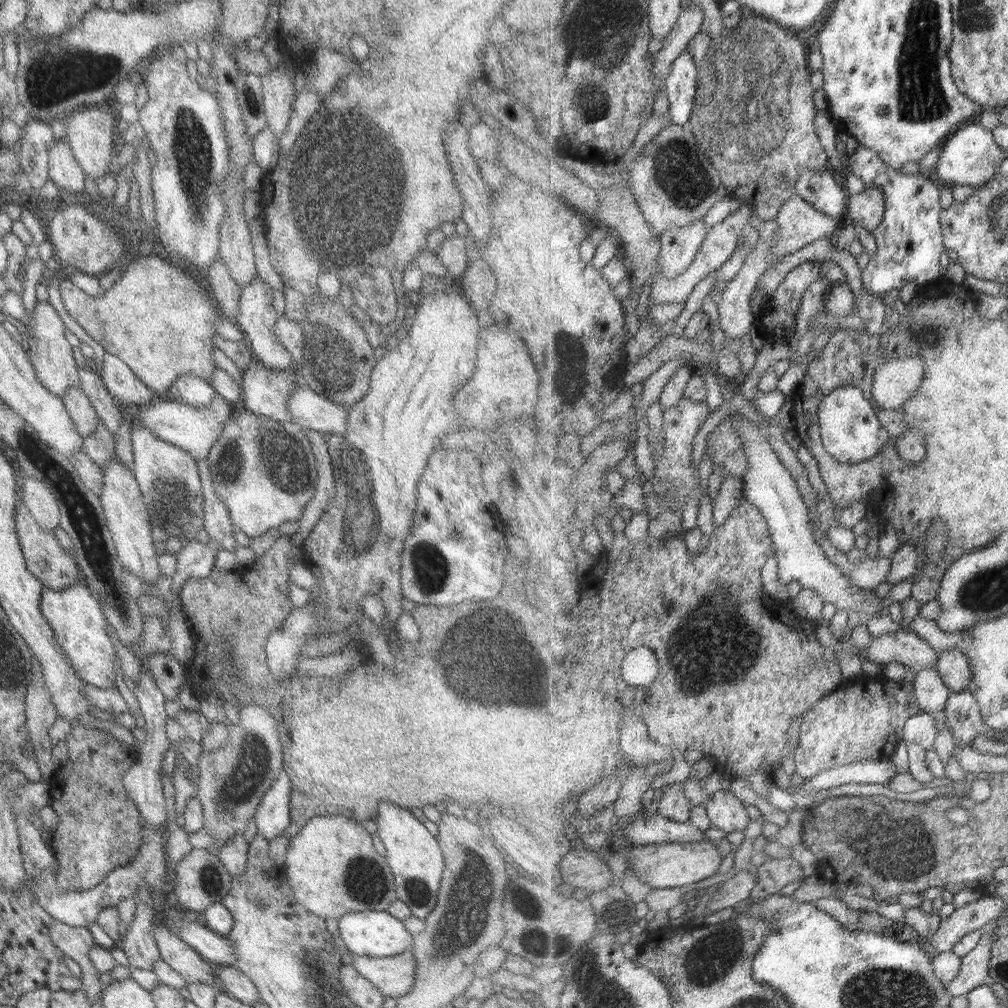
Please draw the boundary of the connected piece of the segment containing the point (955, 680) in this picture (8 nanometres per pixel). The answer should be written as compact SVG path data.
M956 648L943 650L943 653L939 654L939 661L937 661L935 668L952 691L965 691L973 682L973 667L971 667L970 659L963 653L963 650Z

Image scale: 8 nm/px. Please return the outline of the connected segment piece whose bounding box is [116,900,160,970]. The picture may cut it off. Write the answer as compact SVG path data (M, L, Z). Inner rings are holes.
M136 900L133 921L126 927L125 937L116 945L125 954L128 966L150 970L151 965L160 958L152 935L154 914L147 905Z

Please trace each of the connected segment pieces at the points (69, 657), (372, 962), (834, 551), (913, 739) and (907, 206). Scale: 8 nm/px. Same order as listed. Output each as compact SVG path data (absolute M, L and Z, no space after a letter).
M83 581L61 591L42 587L39 612L47 626L51 628L51 634L63 652L63 658L67 660L67 664L71 666L79 680L101 690L117 688L115 681L120 678L120 674L115 658L115 647L107 637L103 613Z
M409 949L392 957L369 958L351 955L351 966L381 994L397 998L412 987L416 962Z
M821 536L819 544L827 548L828 557L859 589L873 591L881 582L886 582L891 570L892 557L878 554L874 558L865 556L862 561L853 563L828 539L828 536Z
M919 713L906 722L903 742L907 746L909 744L919 744L925 750L931 750L931 748L936 746L939 732L936 718L932 713Z
M859 145L856 151L849 158L849 168L856 176L859 176L868 187L877 187L883 190L886 195L886 216L883 217L881 225L876 226L872 232L876 238L878 248L875 254L870 256L870 264L864 268L862 279L864 287L878 297L885 297L891 290L903 288L905 284L914 282L916 284L925 284L941 276L945 276L946 268L939 264L939 258L943 252L947 252L947 246L944 245L941 213L944 206L941 202L941 192L943 185L939 181L933 182L925 178L923 174L908 176L906 173L895 170L892 166L885 163L875 150Z

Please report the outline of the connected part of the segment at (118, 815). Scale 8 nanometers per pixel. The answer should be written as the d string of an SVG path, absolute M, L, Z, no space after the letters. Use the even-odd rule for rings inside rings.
M89 726L71 729L65 736L67 760L56 766L53 776L49 778L49 792L54 798L50 807L56 812L58 824L48 836L48 847L58 862L55 884L60 890L89 890L101 883L110 870L123 866L132 859L137 846L140 845L140 816L133 801L122 787L123 773L136 761L135 746L128 748L120 744L106 731L106 728L94 730Z

